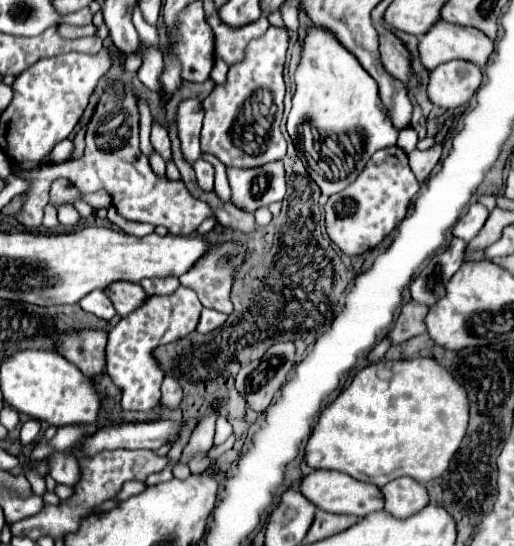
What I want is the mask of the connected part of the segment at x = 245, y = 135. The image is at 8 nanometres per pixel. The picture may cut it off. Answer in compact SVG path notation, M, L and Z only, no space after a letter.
M273 25L263 37L249 43L245 61L233 65L225 85L217 85L203 101L205 121L201 131L201 151L215 155L227 167L239 169L255 169L285 157L287 143L279 129L284 111L285 53L287 31Z

